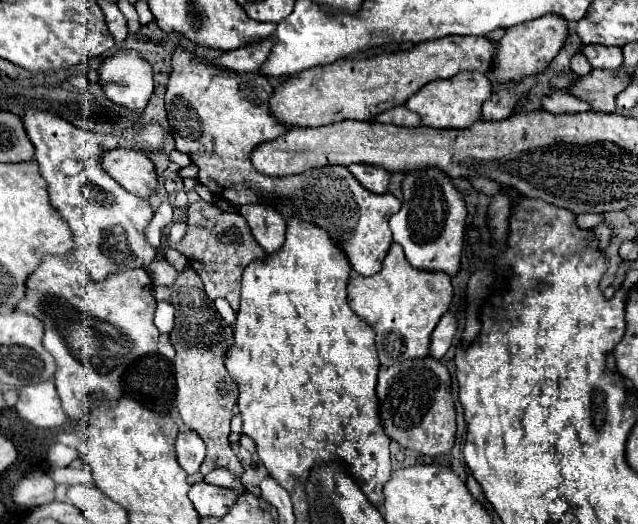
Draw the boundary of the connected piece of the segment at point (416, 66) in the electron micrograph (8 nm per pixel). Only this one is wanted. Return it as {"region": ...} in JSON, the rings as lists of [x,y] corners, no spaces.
{"region":[[[438,38],[434,42],[416,44],[406,52],[384,52],[364,60],[336,60],[326,66],[314,66],[286,78],[274,88],[270,98],[270,114],[274,120],[314,128],[340,120],[374,120],[384,110],[406,104],[424,84],[438,78],[452,78],[458,72],[472,70],[486,74],[494,68],[496,42],[488,38]]]}

